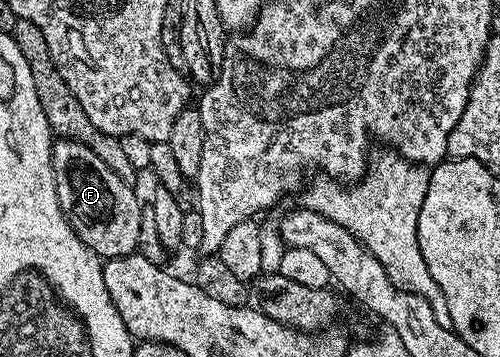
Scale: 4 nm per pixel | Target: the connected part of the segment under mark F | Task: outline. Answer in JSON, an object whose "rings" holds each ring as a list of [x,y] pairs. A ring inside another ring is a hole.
{"rings":[[[57,138],[52,144],[52,168],[54,169],[54,185],[58,205],[67,217],[68,223],[74,229],[76,236],[88,246],[95,255],[105,260],[123,255],[133,254],[137,250],[139,233],[139,215],[142,199],[139,199],[132,190],[133,184],[122,181],[114,169],[105,165],[99,157],[94,157],[86,145],[78,145],[78,141]]]}

